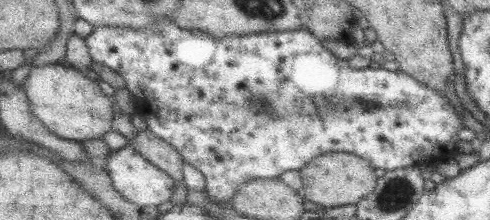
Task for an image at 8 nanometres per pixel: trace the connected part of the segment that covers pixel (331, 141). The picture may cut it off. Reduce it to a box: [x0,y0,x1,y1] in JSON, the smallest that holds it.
[86,17,464,202]

